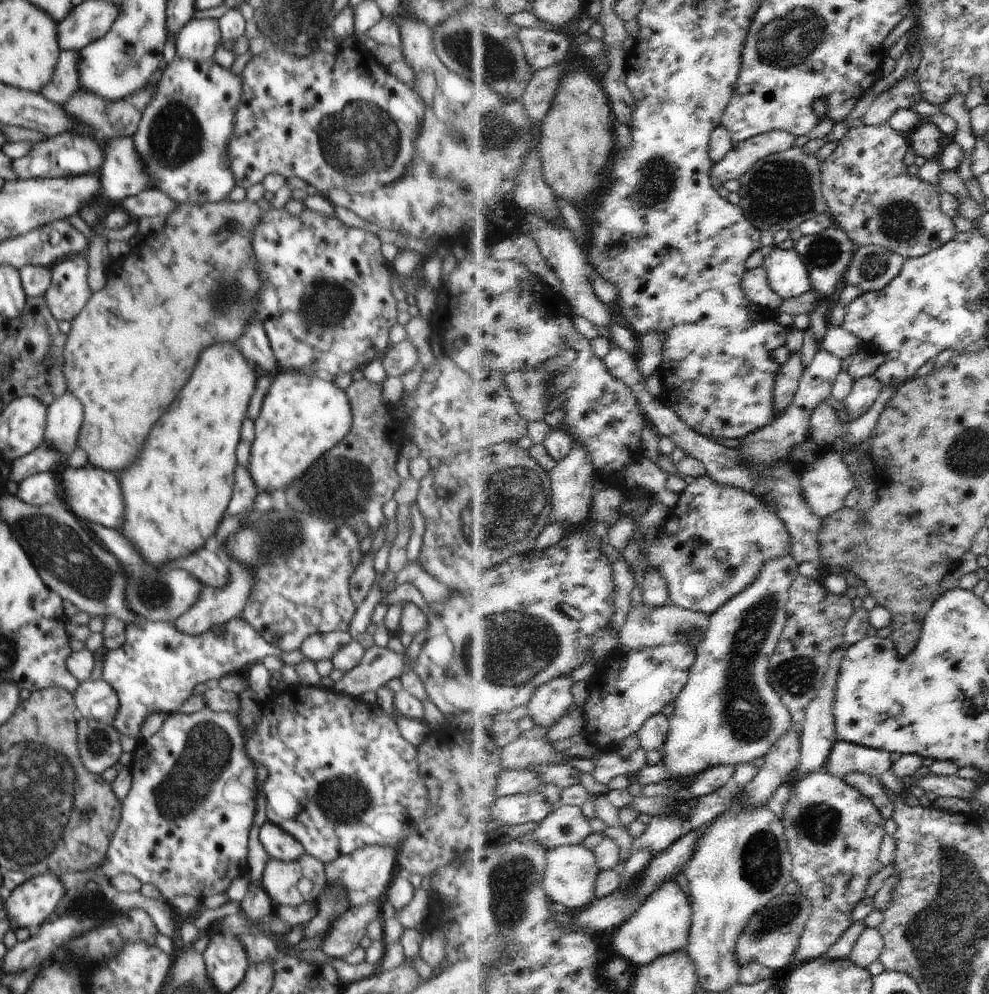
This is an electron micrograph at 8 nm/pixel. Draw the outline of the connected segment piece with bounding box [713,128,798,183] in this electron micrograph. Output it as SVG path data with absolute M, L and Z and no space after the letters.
M783 128L771 131L734 146L726 159L715 164L713 178L722 183L741 180L760 160L791 150L798 136Z

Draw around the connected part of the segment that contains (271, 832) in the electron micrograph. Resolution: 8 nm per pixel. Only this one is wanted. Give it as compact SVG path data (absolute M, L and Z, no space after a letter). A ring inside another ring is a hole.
M268 820L260 830L260 842L268 853L268 859L293 862L299 860L304 854L302 844L290 834L284 833L278 826Z

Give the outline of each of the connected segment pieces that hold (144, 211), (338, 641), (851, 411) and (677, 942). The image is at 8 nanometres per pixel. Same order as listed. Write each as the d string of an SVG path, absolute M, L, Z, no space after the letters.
M152 189L144 190L122 201L125 212L129 212L133 220L148 216L164 216L168 218L170 212L178 206L166 194Z
M332 632L308 636L300 646L299 652L312 663L332 659L333 655L353 639L349 632Z
M874 375L857 380L852 394L845 401L848 415L859 421L870 413L883 392L883 383Z
M672 880L660 888L647 904L622 927L617 929L613 947L636 967L655 963L658 958L688 949L691 942L695 910L678 882Z

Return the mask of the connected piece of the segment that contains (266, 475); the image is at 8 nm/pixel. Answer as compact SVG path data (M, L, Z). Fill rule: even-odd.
M276 372L268 393L262 402L260 415L254 421L255 440L251 449L251 460L248 472L255 481L259 492L285 490L304 472L328 453L337 443L340 443L350 433L353 426L351 405L343 389L340 389L334 379L308 372Z

